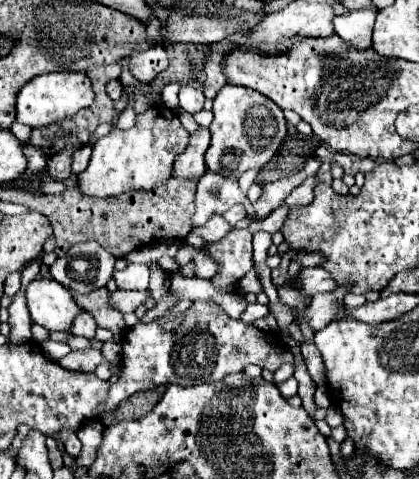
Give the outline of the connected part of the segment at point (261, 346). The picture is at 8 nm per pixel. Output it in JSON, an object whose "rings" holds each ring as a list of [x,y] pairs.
{"rings":[[[196,301],[176,319],[158,317],[148,323],[138,323],[126,333],[122,341],[122,375],[110,385],[106,403],[98,407],[98,413],[114,411],[120,401],[128,399],[130,395],[154,389],[158,385],[212,383],[232,371],[244,371],[244,367],[250,363],[276,371],[288,361],[294,363],[294,357],[280,341],[266,337],[266,333],[246,325],[242,319],[228,317],[226,311],[214,301]]]}

